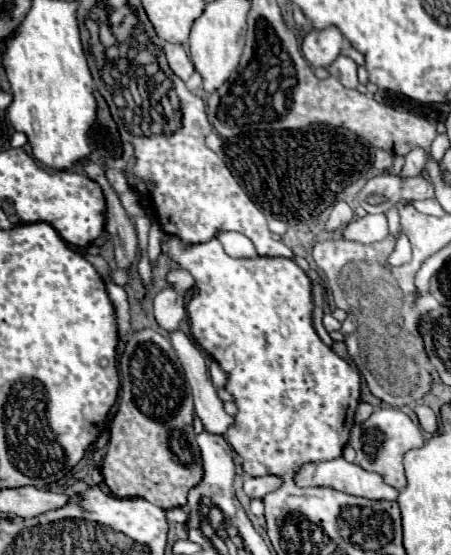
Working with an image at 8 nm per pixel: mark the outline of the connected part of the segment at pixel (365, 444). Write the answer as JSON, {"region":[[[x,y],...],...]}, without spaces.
{"region":[[[379,408],[375,410],[359,428],[351,430],[349,438],[351,446],[357,452],[355,462],[367,470],[367,472],[377,472],[385,478],[387,484],[391,484],[397,490],[403,490],[407,486],[405,472],[403,472],[403,456],[407,450],[421,448],[425,444],[421,428],[401,410],[397,408]]]}

